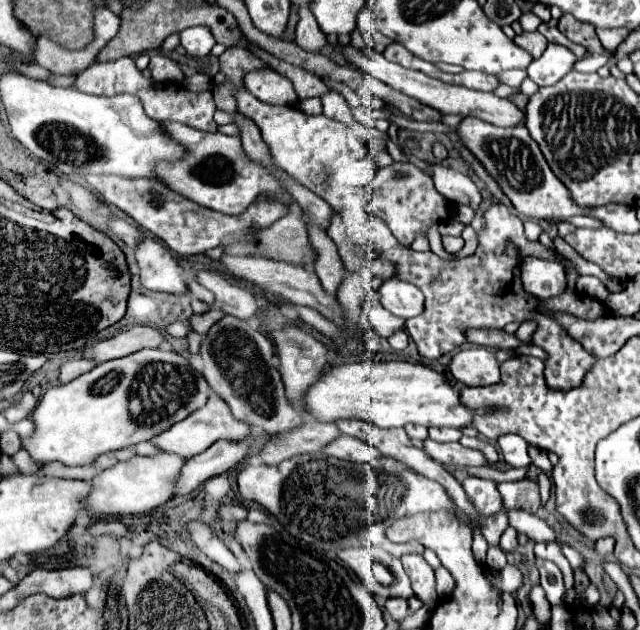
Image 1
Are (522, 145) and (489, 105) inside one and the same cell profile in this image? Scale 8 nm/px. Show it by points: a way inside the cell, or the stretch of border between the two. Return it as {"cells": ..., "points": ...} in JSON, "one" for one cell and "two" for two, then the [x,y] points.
{"cells":"two","points":[[463,118],[469,116],[477,117],[482,121],[487,121],[489,124],[501,128],[512,128],[519,124],[521,120],[525,120]]}

